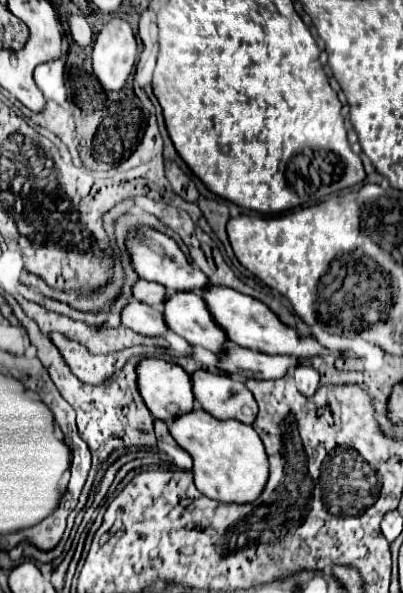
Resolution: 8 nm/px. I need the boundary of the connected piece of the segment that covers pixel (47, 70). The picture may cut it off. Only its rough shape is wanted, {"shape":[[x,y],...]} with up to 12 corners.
{"shape":[[67,51],[35,69],[35,83],[51,101],[65,101]]}

